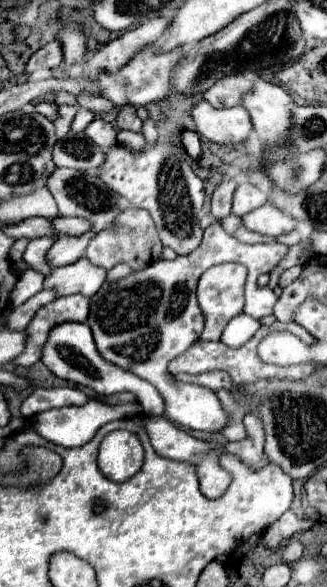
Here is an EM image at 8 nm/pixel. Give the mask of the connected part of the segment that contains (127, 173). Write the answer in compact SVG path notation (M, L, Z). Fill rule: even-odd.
M160 136L156 146L140 154L132 154L122 146L114 146L106 152L106 164L98 176L108 188L130 200L134 206L150 212L164 246L172 248L176 254L190 254L194 248L198 248L202 240L198 218L204 204L204 182L186 162L186 152L180 142Z

